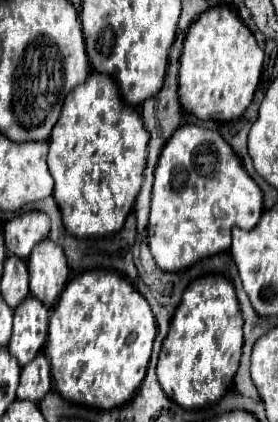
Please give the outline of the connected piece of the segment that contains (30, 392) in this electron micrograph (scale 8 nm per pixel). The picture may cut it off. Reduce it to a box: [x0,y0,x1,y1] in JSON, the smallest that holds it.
[17,353,51,403]

